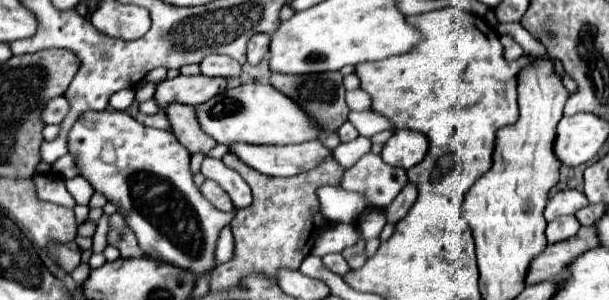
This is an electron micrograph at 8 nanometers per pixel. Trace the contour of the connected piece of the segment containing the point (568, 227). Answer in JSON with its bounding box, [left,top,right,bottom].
[546,216,580,244]

